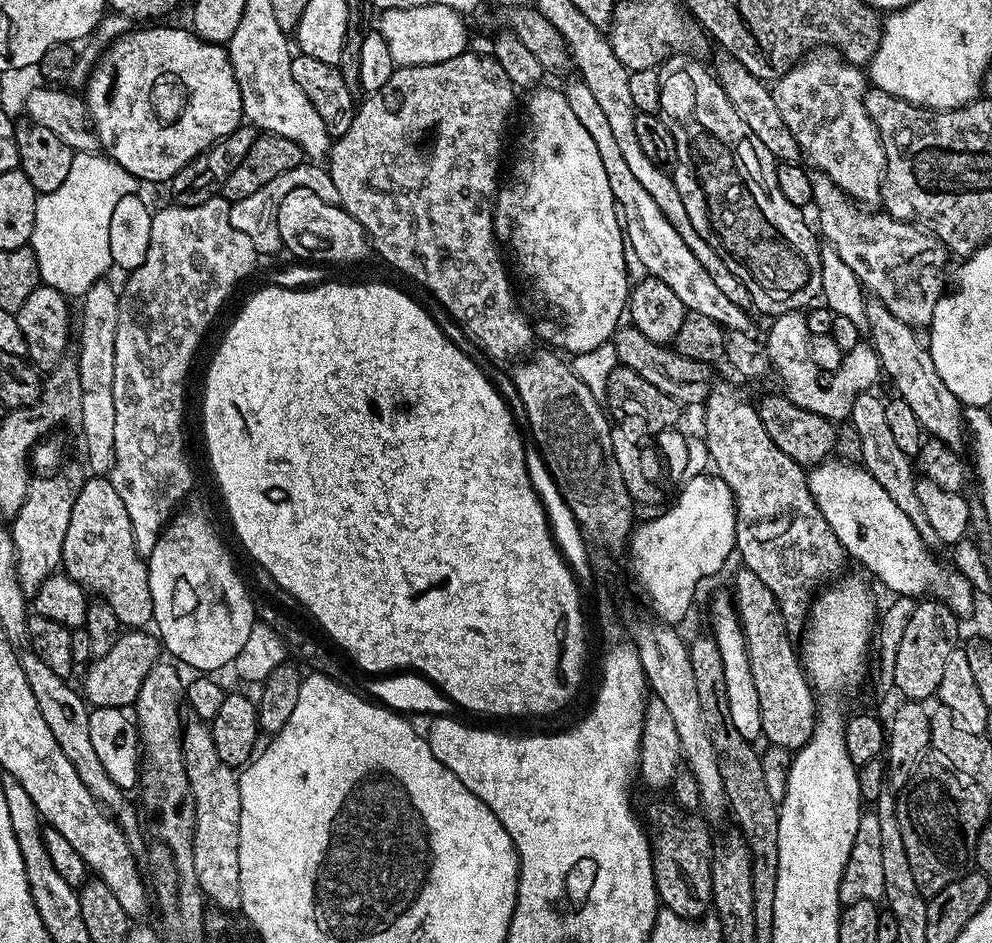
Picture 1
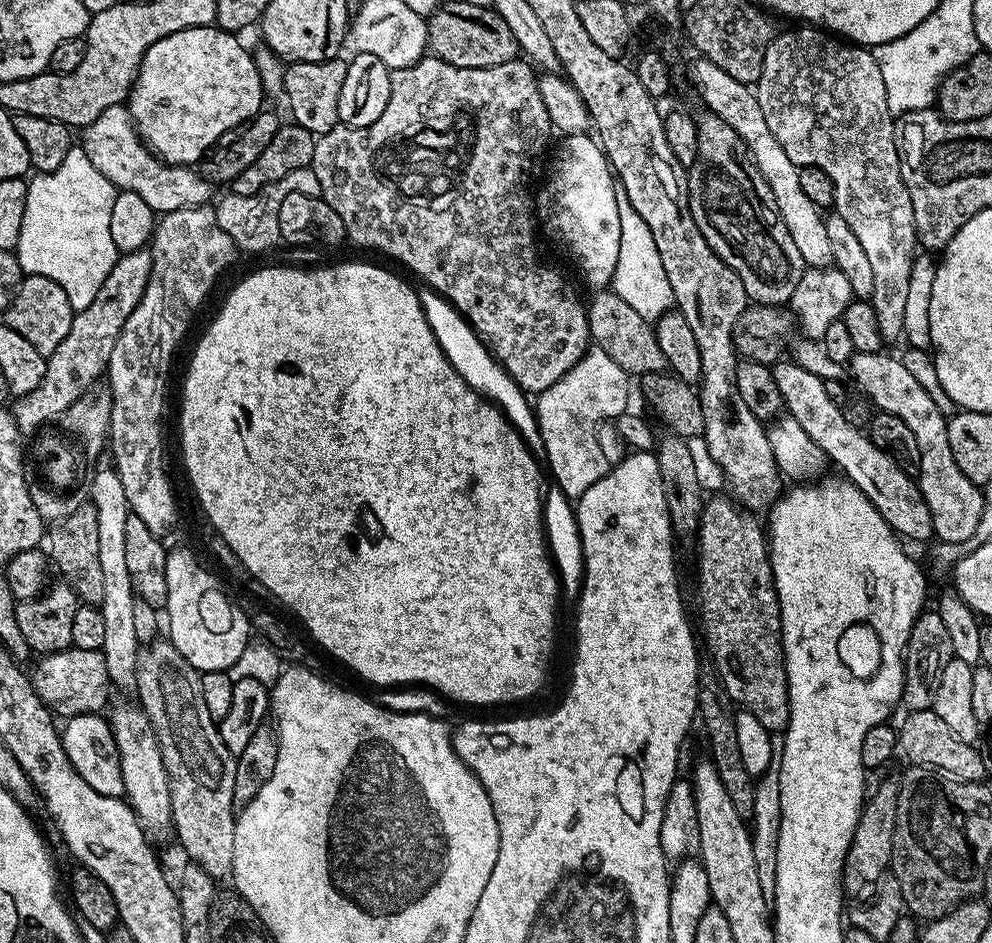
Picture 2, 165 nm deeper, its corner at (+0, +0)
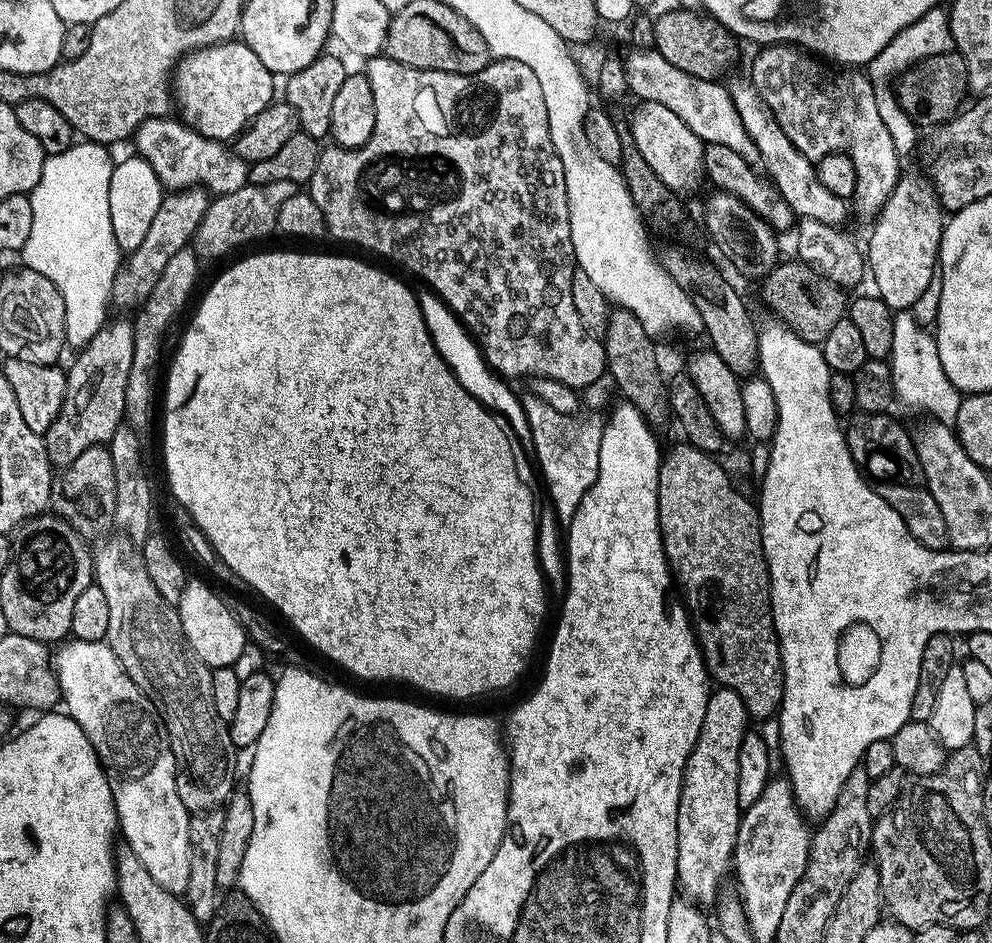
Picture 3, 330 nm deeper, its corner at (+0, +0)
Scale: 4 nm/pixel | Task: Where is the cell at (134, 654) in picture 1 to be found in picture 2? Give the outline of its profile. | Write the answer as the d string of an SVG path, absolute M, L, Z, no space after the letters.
M70 647L64 652L41 655L36 669L31 669L30 679L41 702L57 717L86 716L101 711L108 698L110 681L106 670L106 658L101 651L78 650Z

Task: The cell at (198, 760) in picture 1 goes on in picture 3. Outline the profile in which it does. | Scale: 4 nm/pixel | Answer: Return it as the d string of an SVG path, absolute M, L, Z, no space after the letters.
M112 534L100 542L94 548L94 583L100 587L102 594L106 594L106 603L110 606L110 630L106 642L142 694L156 703L156 711L164 721L172 743L172 753L176 756L178 798L182 798L189 810L219 809L234 791L232 783L236 780L236 764L232 761L234 749L228 725L225 720L218 718L218 710L214 710L214 693L210 683L212 669L202 662L202 658L198 658L198 654L194 654L182 630L177 605L166 602L166 598L158 594L154 582L150 582L144 557L130 538L123 534Z

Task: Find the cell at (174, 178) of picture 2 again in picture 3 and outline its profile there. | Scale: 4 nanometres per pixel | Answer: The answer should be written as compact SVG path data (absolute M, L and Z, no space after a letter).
M150 118L136 127L135 151L154 166L161 184L168 190L195 188L197 186L216 196L234 194L248 183L247 160L237 156L227 143L211 140L176 118Z

